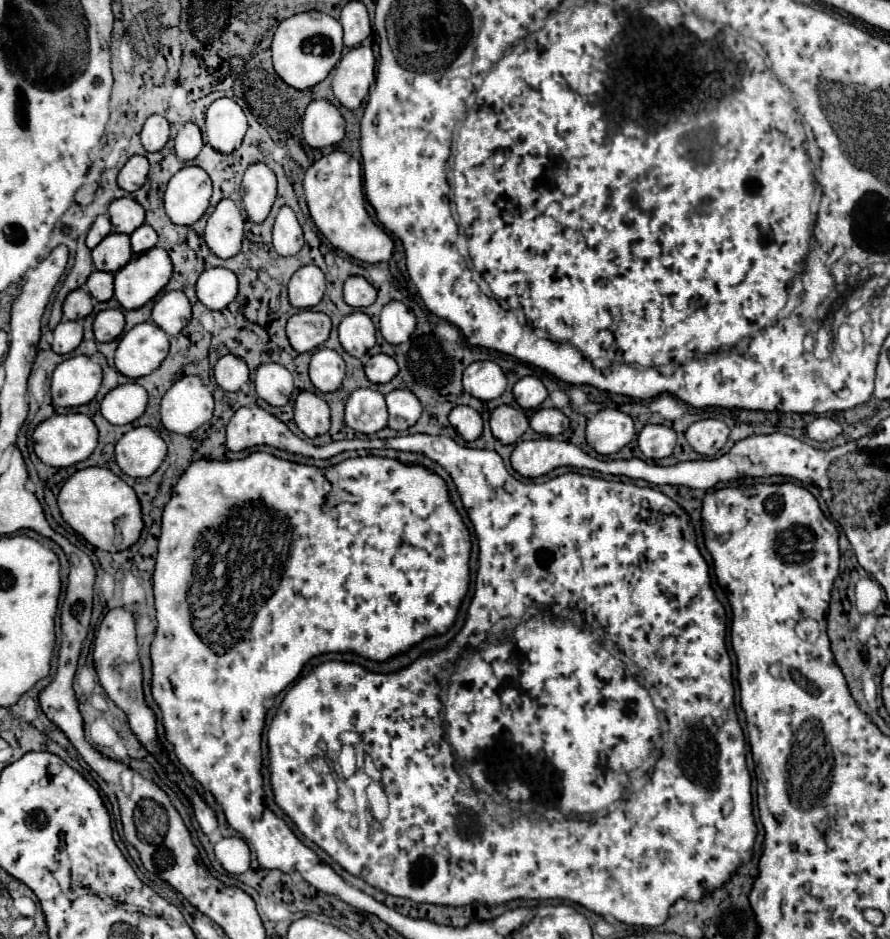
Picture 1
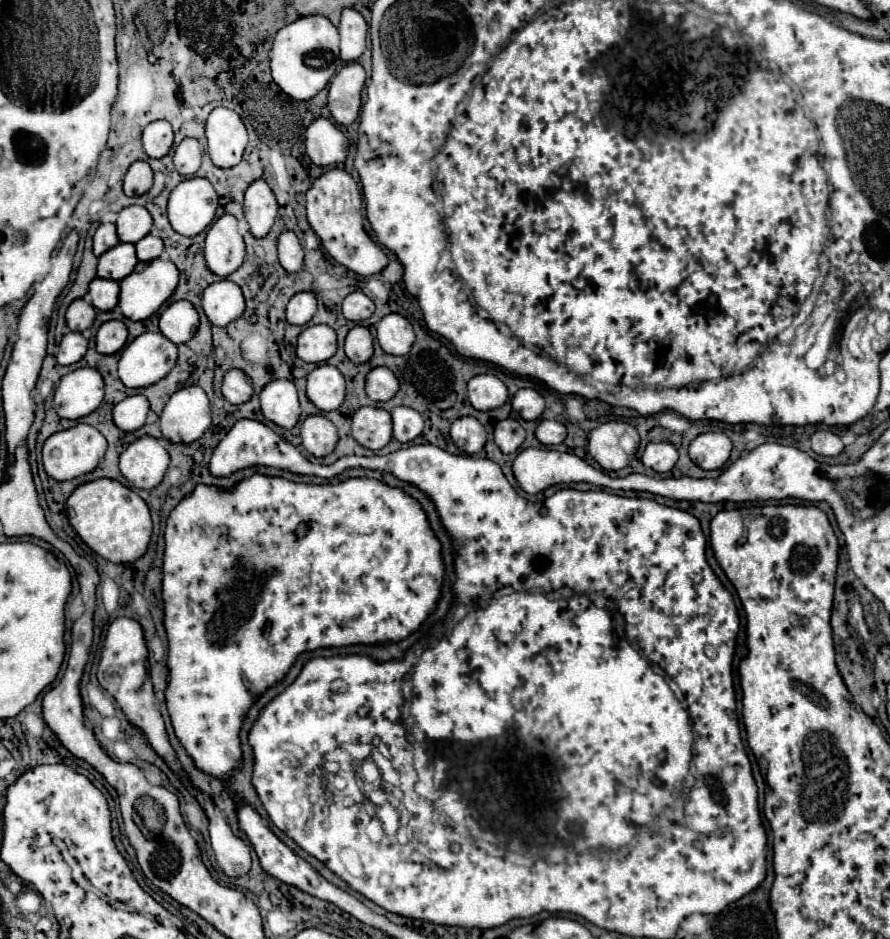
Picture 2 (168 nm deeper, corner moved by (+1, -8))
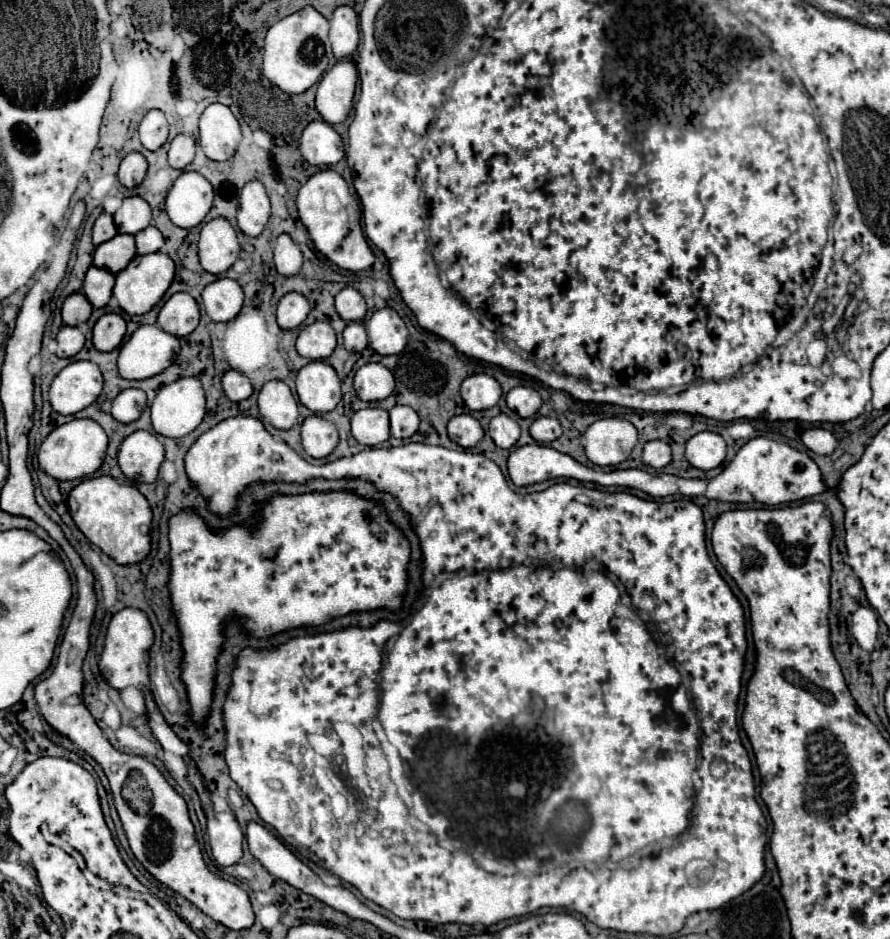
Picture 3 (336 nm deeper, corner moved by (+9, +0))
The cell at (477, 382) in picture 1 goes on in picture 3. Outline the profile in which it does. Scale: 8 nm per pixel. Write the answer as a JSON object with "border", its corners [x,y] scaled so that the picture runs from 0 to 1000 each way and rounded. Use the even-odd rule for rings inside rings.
{"border":[[[531,398],[518,409],[518,424],[527,437],[545,437],[561,428],[563,409],[549,398]]]}

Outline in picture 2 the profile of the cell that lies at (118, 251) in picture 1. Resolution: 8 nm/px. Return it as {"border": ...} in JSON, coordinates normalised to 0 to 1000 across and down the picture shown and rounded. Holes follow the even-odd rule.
{"border":[[[136,258],[111,273],[109,294],[122,296],[122,298],[138,298],[140,294],[145,294],[149,290],[152,281],[154,281],[152,262]]]}

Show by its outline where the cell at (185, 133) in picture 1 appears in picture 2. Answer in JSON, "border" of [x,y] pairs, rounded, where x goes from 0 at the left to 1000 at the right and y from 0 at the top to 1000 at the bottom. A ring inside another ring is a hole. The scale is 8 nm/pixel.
{"border":[[[208,147],[197,158],[197,164],[194,164],[197,179],[206,187],[217,187],[226,177],[226,168],[228,168],[228,155],[219,147]]]}

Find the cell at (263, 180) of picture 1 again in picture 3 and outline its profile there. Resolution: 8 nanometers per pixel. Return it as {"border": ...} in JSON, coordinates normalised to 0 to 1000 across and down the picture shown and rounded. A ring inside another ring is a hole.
{"border":[[[282,192],[273,198],[266,224],[266,239],[273,249],[291,251],[302,234],[302,211],[298,198],[291,192]]]}

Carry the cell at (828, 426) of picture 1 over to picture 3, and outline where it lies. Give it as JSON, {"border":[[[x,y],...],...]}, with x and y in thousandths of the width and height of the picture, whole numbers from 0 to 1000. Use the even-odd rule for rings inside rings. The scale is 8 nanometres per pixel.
{"border":[[[909,456],[907,460],[902,460],[900,469],[911,481],[918,481],[918,483],[934,483],[940,475],[938,464],[927,456]]]}

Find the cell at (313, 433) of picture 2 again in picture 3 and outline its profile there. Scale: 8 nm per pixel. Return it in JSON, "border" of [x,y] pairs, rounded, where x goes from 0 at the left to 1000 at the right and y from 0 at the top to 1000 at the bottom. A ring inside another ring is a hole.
{"border":[[[352,441],[345,443],[338,452],[338,471],[347,486],[365,488],[381,471],[381,462],[374,449]]]}

